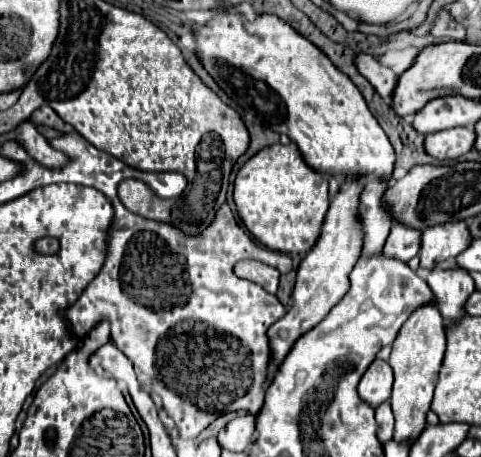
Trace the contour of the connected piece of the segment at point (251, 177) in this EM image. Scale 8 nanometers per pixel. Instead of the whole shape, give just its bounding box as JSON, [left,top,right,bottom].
[233,144,329,254]

